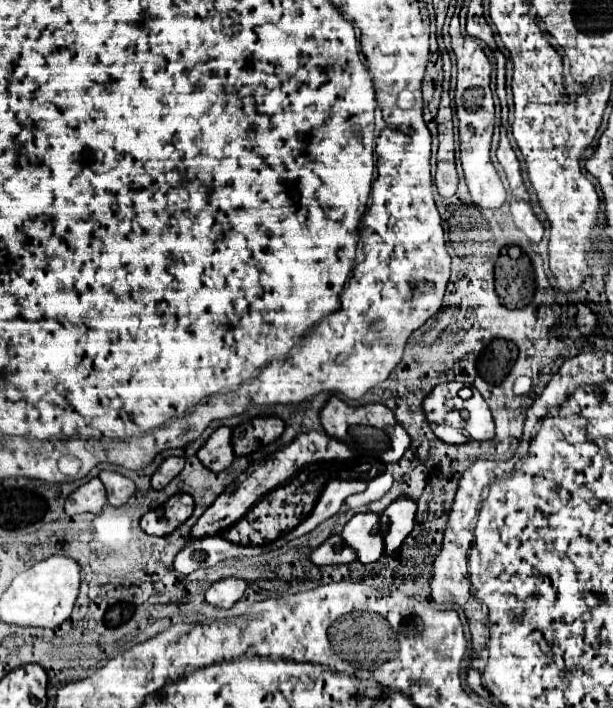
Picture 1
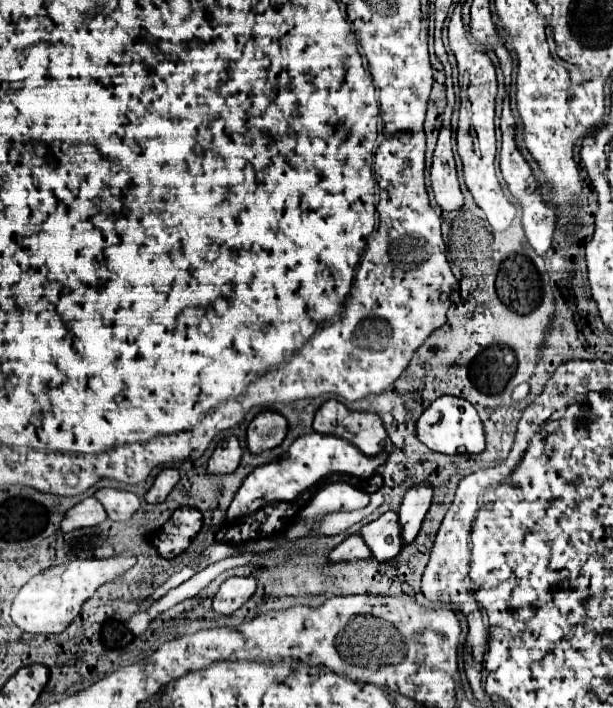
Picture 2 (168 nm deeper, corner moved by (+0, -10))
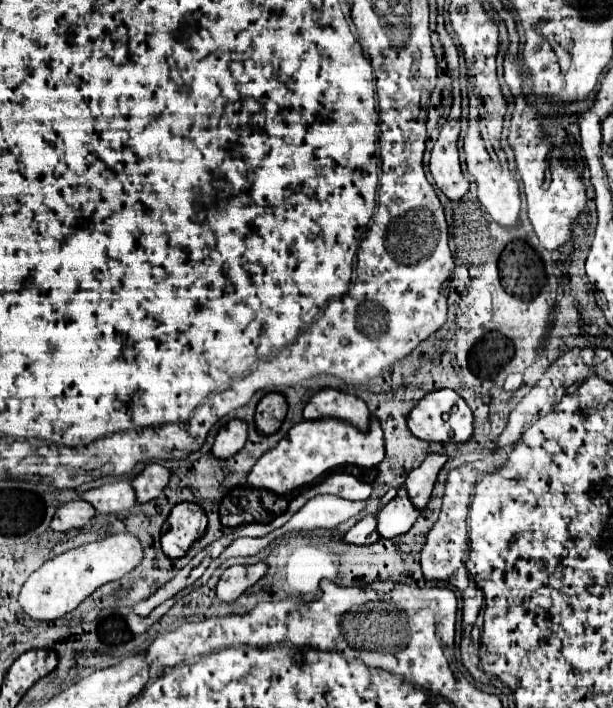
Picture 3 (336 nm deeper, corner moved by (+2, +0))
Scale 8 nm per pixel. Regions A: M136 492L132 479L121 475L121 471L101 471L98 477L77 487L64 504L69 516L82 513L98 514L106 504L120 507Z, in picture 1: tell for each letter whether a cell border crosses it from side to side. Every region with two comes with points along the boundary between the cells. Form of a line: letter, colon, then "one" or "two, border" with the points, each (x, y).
A: two, border (98, 476), (105, 489), (108, 503)

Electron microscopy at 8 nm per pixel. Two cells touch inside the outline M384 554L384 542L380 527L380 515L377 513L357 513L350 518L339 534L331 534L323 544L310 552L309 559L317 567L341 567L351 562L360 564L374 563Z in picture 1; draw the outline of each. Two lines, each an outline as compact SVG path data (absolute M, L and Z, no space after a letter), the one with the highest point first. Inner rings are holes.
M357 513L340 533L343 542L356 553L360 564L374 563L384 554L384 542L377 513Z
M331 534L323 544L310 552L308 557L312 564L320 568L324 566L341 567L357 561L356 553L343 542L339 534Z

